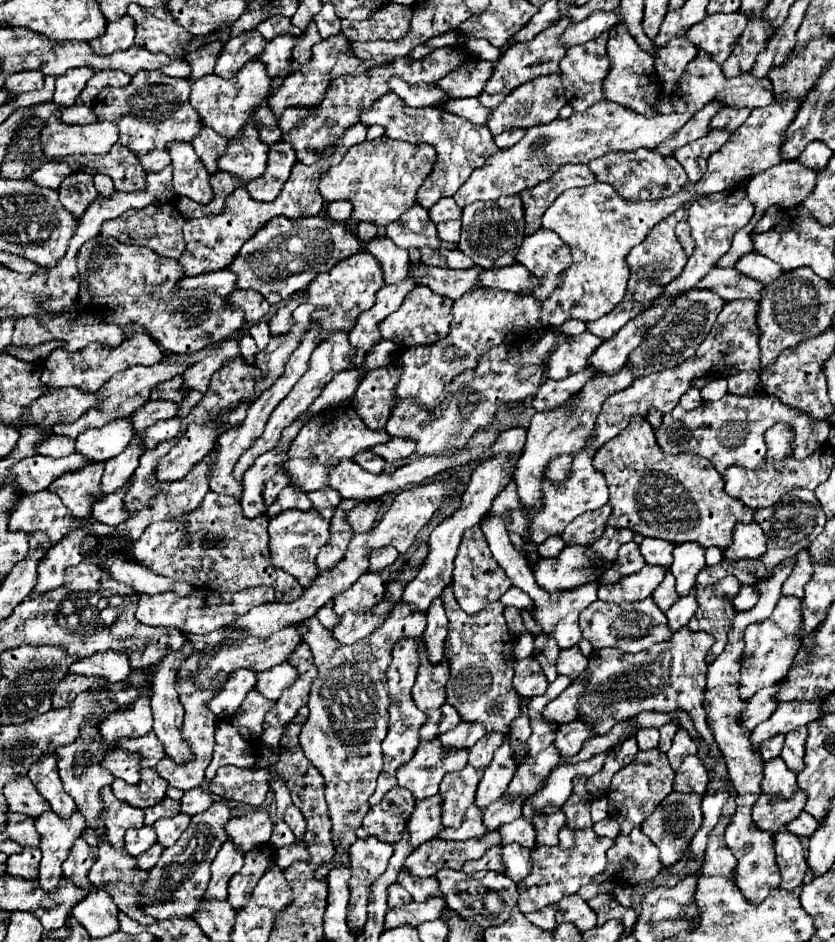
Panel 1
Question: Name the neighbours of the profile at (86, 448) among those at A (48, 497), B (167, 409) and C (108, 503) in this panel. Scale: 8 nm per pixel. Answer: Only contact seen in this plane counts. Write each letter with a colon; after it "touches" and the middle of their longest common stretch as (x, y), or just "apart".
A: apart
B: touches (132, 424)
C: apart

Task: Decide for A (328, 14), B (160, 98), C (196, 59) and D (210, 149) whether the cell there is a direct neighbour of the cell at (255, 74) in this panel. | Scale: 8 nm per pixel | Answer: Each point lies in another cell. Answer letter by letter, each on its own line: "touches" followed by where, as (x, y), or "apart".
A: apart
B: touches (192, 106)
C: touches (201, 77)
D: touches (215, 131)

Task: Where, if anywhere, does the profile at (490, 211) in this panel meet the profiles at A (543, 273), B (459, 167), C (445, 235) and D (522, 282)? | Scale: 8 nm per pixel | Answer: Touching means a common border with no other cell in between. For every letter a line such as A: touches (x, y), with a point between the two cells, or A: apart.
A: touches (518, 248)
B: apart
C: touches (460, 232)
D: touches (498, 267)

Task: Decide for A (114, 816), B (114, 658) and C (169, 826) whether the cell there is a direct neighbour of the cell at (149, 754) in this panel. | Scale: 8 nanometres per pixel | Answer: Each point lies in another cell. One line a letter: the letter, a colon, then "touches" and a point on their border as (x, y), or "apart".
A: apart
B: apart
C: apart

